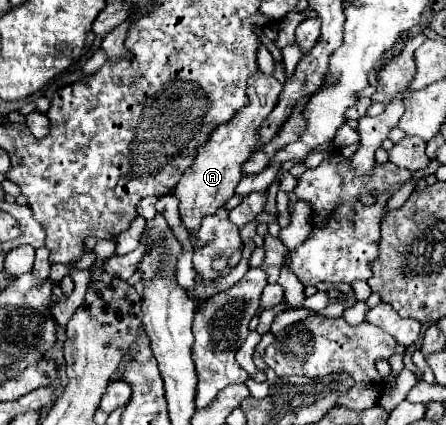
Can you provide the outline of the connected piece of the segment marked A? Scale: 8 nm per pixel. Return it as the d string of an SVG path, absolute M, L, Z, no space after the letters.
M261 72L255 74L251 80L253 84L249 84L249 90L247 90L249 104L241 108L227 124L221 124L219 128L213 130L209 142L199 148L193 166L183 174L183 178L175 186L175 196L181 200L179 214L181 214L183 224L189 228L193 242L195 242L195 232L199 230L203 216L213 214L217 208L225 206L227 200L235 194L235 186L239 184L243 176L241 166L251 156L255 146L259 144L257 130L263 118L275 108L279 92L283 90L283 86L273 76L265 76Z

